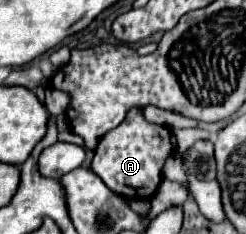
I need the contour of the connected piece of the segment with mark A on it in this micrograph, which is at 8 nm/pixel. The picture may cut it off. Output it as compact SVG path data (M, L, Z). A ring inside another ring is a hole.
M131 108L125 120L101 138L91 162L91 170L107 184L111 192L127 200L149 200L161 184L163 164L173 152L175 146L171 142L169 128L147 122L141 108Z

